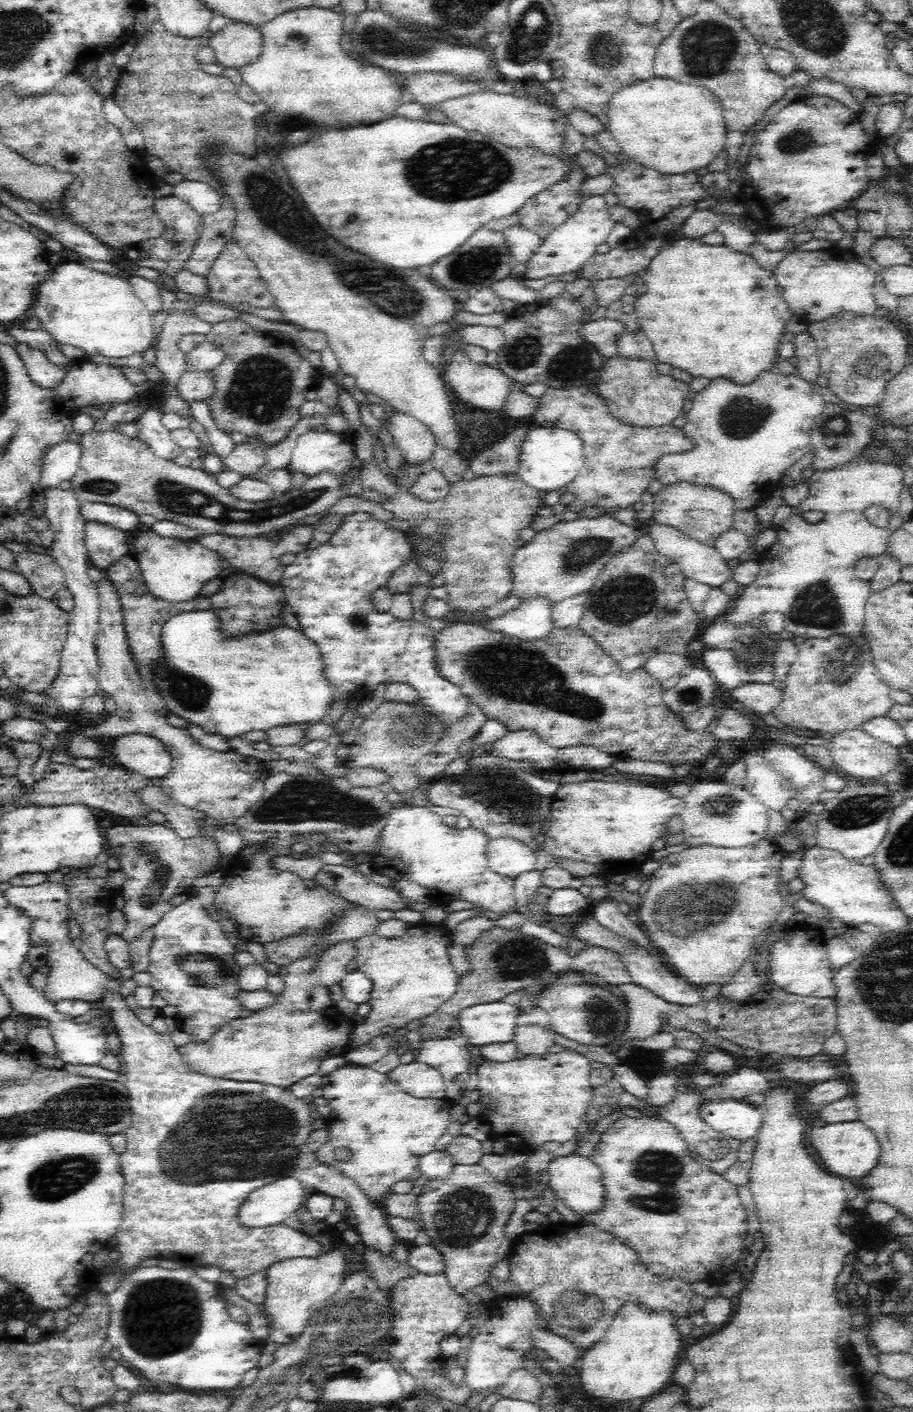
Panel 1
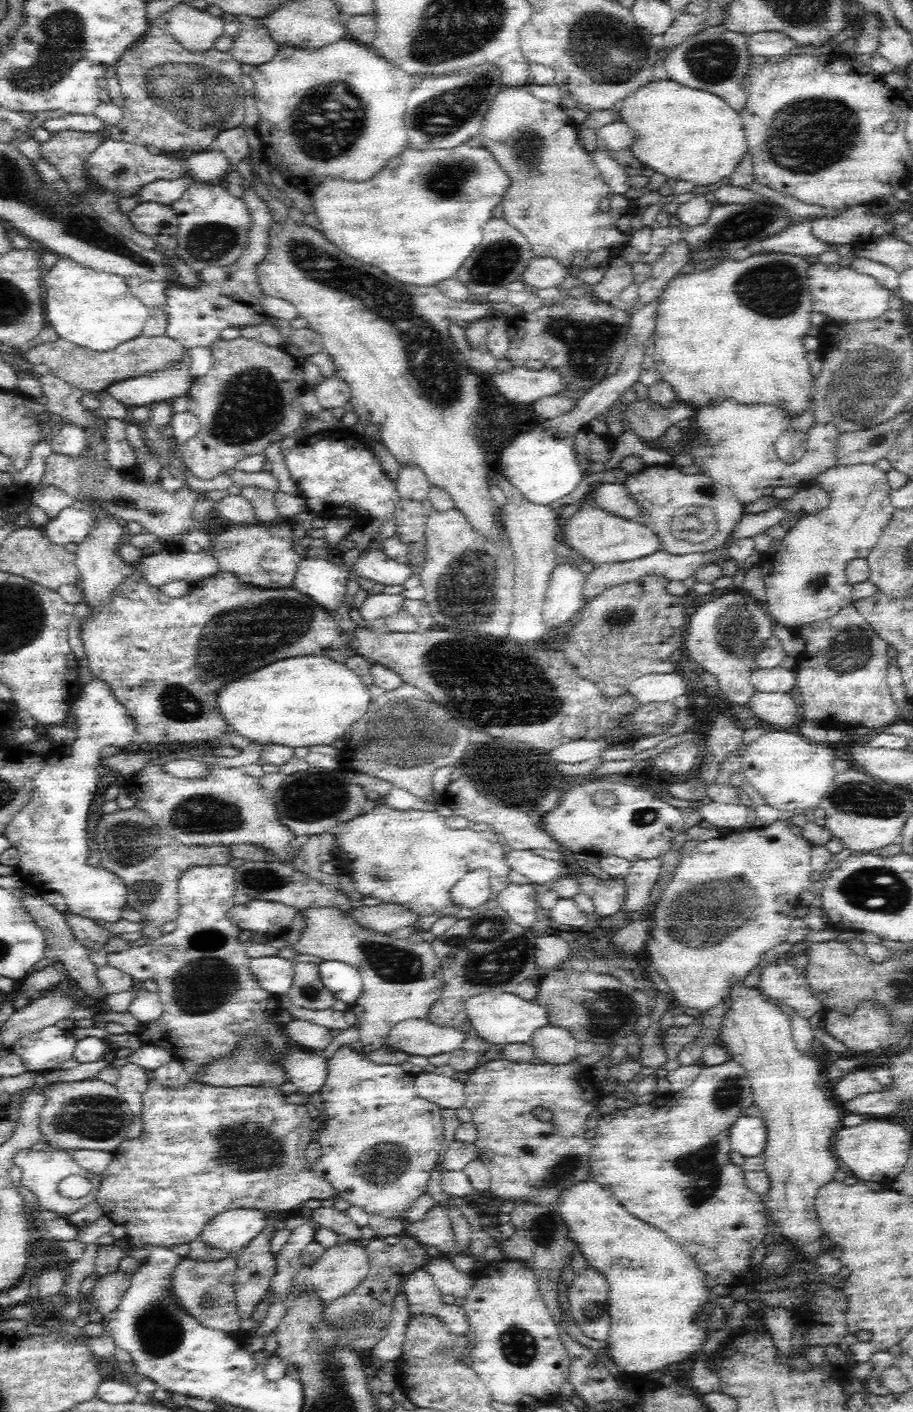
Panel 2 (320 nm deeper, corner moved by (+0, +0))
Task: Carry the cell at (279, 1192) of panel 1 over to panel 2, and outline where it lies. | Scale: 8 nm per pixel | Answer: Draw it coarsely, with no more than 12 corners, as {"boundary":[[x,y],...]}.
{"boundary":[[230,1210],[208,1220],[196,1239],[240,1252],[268,1213]]}

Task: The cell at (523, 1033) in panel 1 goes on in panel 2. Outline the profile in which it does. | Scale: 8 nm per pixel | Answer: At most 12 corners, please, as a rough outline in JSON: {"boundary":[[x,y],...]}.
{"boundary":[[550,1024],[529,1042],[548,1064],[574,1061],[577,1040]]}

